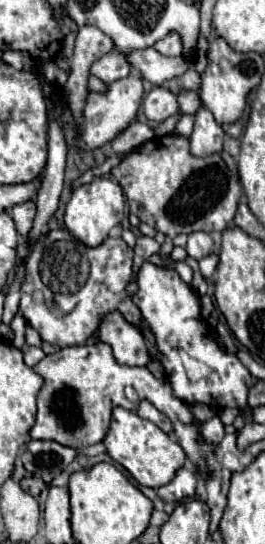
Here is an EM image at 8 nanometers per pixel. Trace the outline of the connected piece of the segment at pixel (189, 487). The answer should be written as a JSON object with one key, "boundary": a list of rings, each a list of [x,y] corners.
{"boundary":[[[185,464],[169,484],[157,490],[157,494],[163,502],[181,502],[185,498],[195,496],[195,486],[197,486],[197,474],[191,464]]]}

